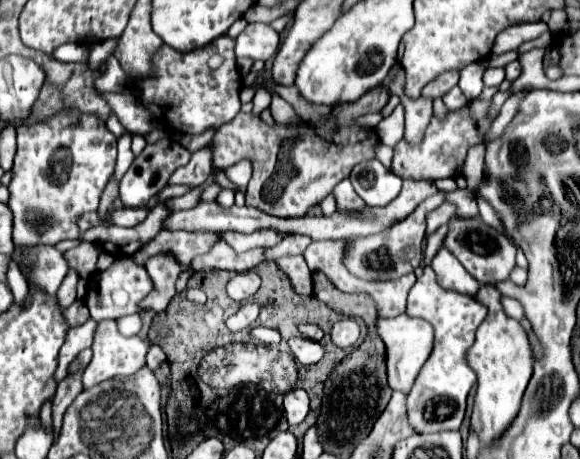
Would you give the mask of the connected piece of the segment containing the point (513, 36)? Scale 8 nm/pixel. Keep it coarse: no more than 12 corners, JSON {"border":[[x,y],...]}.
{"border":[[523,23],[497,37],[493,55],[517,49],[539,37],[547,23]]}

